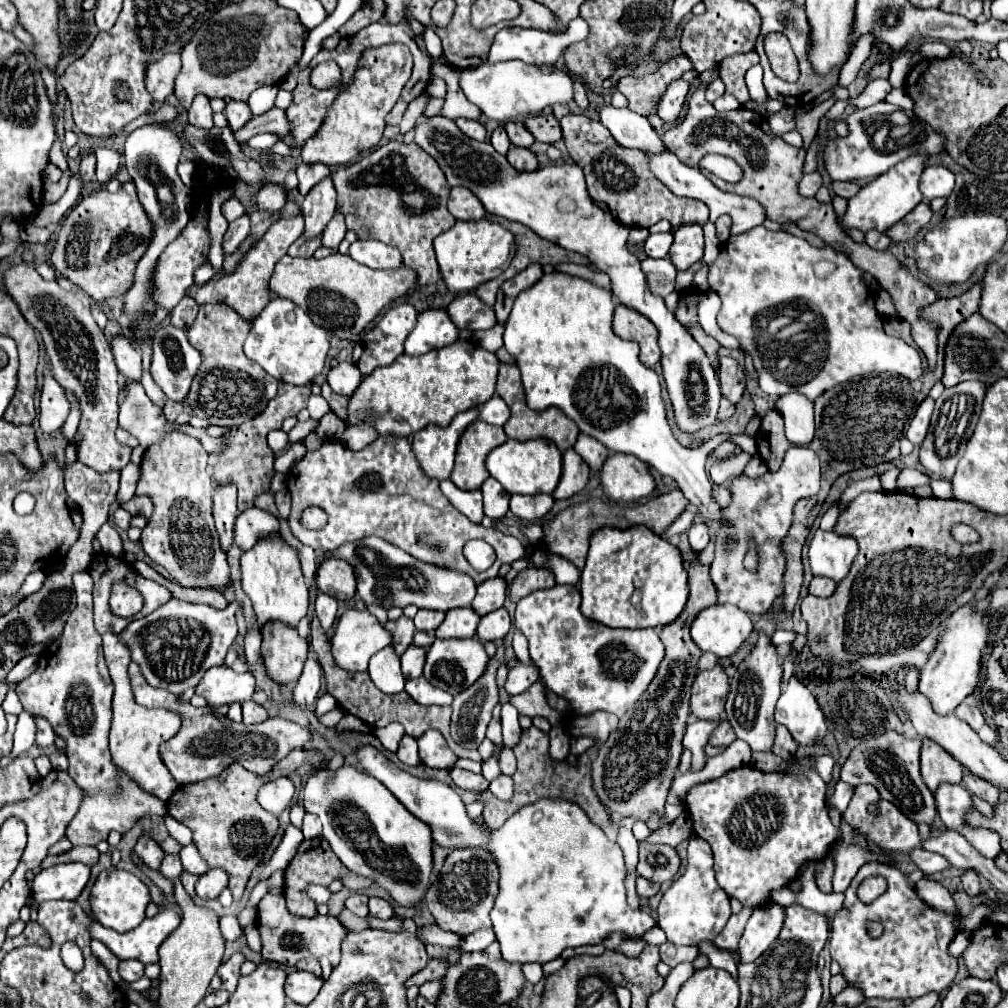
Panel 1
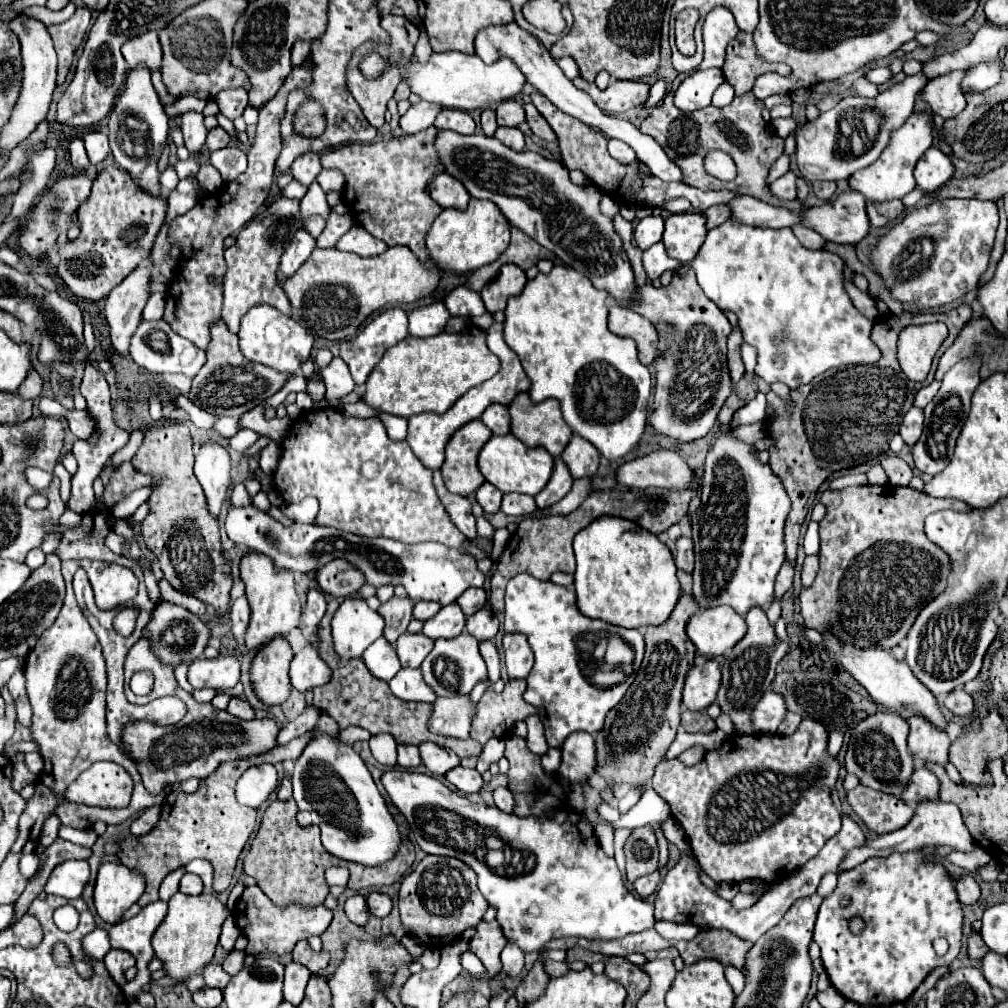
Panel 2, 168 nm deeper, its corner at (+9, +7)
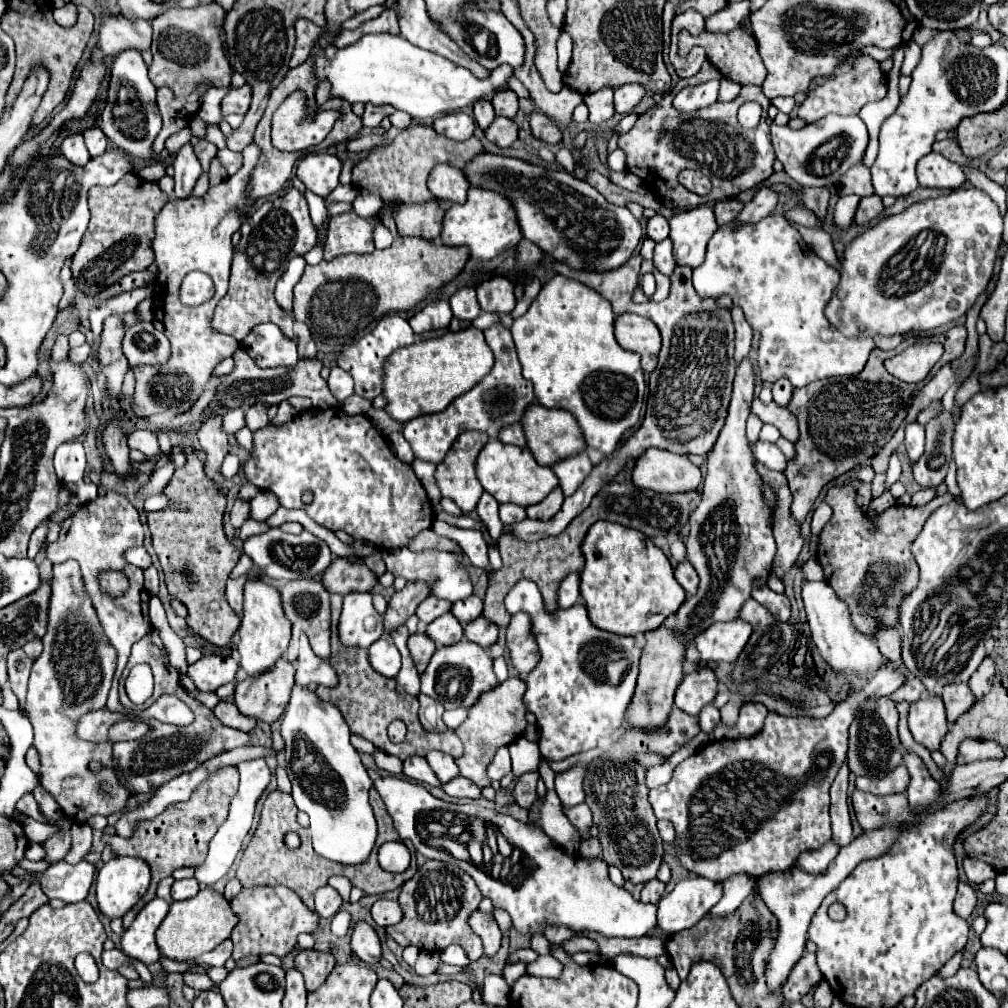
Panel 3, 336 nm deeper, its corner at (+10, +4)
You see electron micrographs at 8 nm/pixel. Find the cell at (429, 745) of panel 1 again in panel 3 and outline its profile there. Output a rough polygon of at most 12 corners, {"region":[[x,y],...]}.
{"region":[[430,751],[426,761],[440,779],[448,783],[458,777],[452,755]]}

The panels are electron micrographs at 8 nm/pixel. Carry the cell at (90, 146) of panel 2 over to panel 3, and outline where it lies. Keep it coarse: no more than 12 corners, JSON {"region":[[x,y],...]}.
{"region":[[100,127],[84,131],[88,153],[98,157],[106,153],[108,139]]}

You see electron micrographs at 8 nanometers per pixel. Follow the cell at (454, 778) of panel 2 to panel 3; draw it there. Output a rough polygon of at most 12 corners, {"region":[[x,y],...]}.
{"region":[[462,775],[444,785],[450,797],[478,799],[480,787]]}

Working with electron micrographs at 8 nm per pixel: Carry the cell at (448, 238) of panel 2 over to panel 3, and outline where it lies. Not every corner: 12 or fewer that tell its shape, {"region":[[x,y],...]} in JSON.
{"region":[[468,189],[440,239],[490,261],[514,247],[520,227],[508,199]]}

